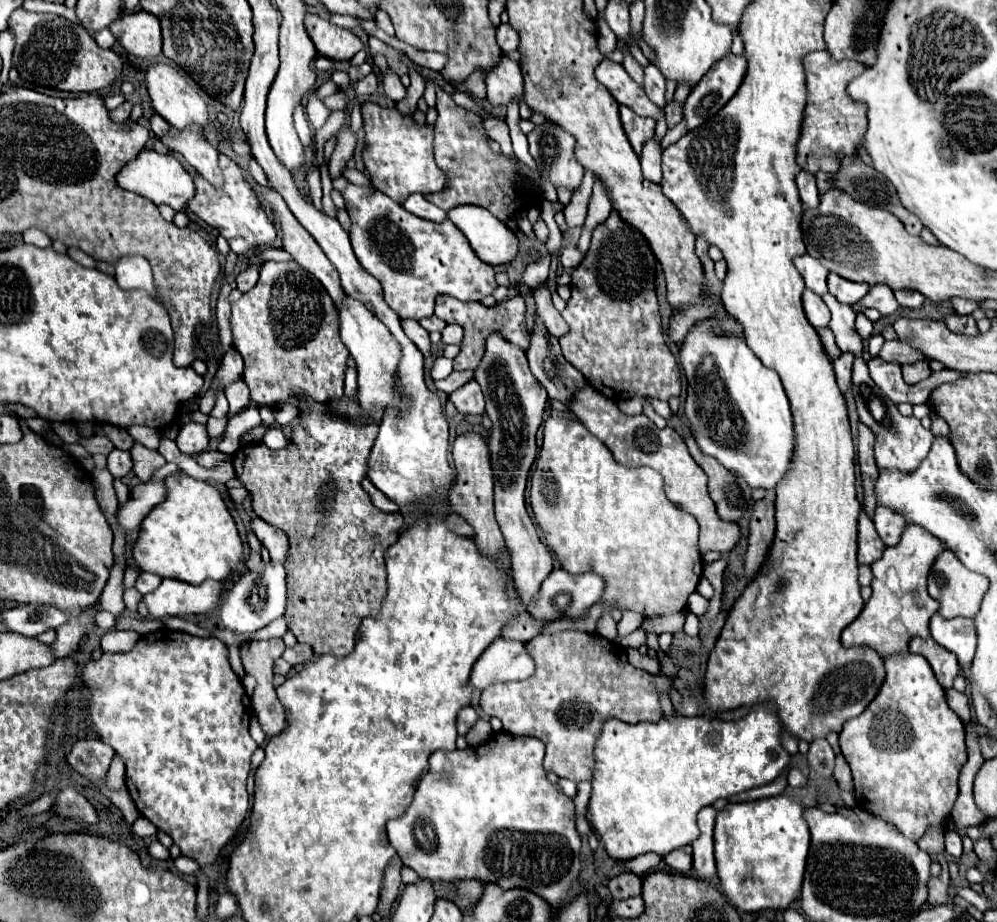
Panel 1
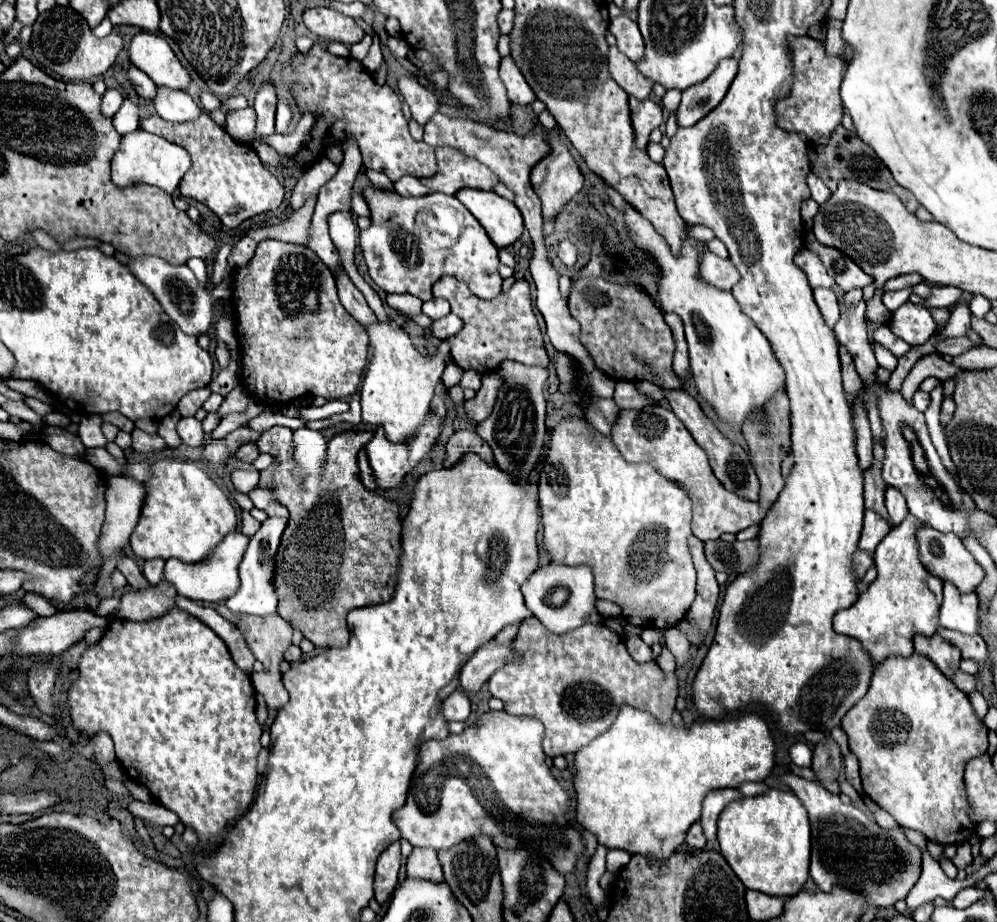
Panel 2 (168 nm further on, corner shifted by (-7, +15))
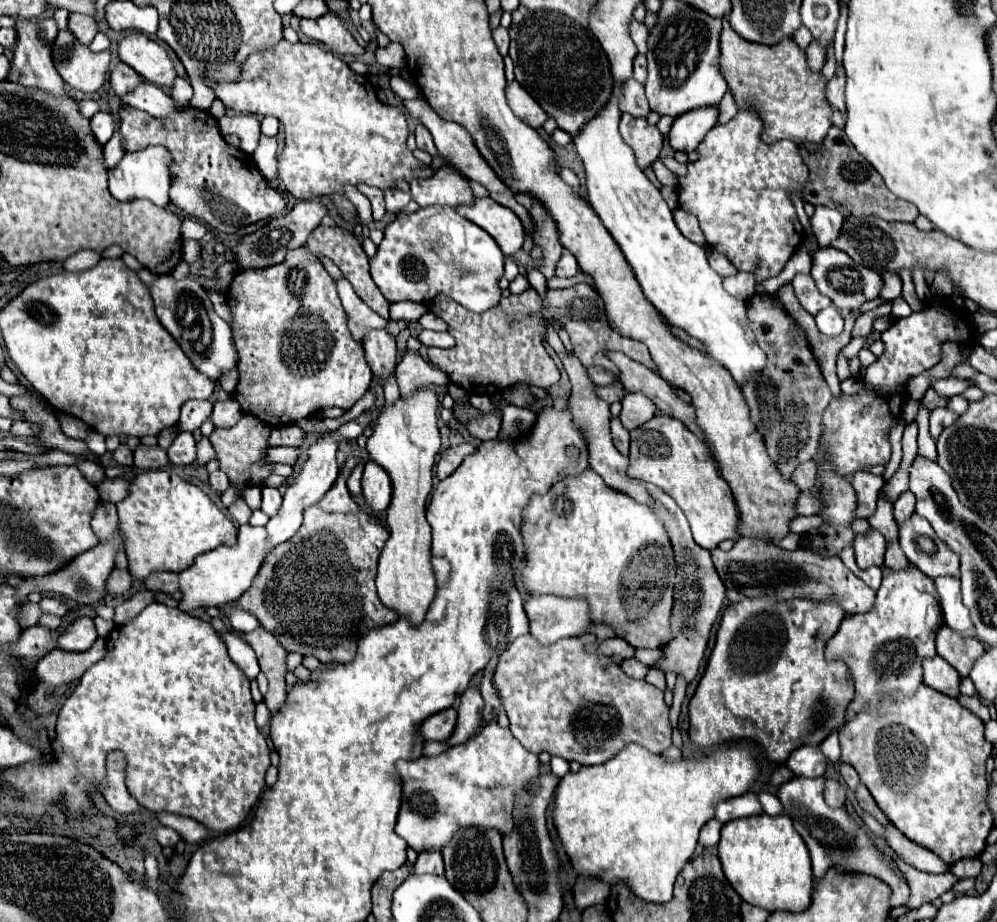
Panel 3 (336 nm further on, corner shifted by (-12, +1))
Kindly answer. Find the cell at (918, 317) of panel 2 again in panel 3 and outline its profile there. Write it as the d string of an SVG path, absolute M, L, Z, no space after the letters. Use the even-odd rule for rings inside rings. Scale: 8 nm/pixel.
M927 302L921 312L895 320L883 334L885 354L877 358L865 372L865 390L855 396L845 396L831 402L823 414L823 448L821 456L833 464L837 474L851 476L857 470L875 464L887 464L891 444L887 440L889 428L895 424L901 408L901 396L909 378L929 370L941 360L941 342L953 340L967 344L973 340L973 330L965 320L943 316L933 302Z

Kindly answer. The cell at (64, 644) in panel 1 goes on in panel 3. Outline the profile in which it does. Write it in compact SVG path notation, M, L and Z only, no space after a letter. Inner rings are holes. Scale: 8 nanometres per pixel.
M115 568L113 574L109 576L107 590L109 590L109 592L127 592L129 588L131 588L131 574Z

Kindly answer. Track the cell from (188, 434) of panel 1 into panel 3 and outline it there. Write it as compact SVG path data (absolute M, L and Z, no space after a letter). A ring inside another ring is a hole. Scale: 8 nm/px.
M179 432L167 450L173 464L193 464L197 460L197 442L191 432Z

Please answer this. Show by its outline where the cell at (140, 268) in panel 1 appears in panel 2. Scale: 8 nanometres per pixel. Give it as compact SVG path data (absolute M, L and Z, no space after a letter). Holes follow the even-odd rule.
M156 256L134 258L134 260L130 260L128 268L154 294L154 298L160 302L162 310L180 326L180 330L184 334L200 336L200 334L208 332L208 328L212 324L212 306L222 296L222 288L208 290L196 280L194 272L188 266L172 266Z

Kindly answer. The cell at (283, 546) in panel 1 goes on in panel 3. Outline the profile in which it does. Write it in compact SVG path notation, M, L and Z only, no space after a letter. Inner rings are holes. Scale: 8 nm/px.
M263 486L261 490L263 490L261 512L265 512L269 518L277 516L277 512L279 512L279 508L281 508L281 502L283 502L279 490L277 490L277 488L267 488L267 486Z

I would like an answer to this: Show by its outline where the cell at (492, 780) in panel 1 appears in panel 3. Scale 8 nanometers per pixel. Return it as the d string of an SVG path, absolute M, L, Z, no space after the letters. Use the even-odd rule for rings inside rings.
M493 720L493 722L489 722L487 726L483 726L481 732L475 734L473 738L469 738L469 740L463 742L463 744L457 744L457 746L449 748L447 752L443 752L443 754L439 754L439 756L421 756L421 758L409 760L409 762L399 760L399 762L397 762L397 770L399 770L401 778L403 778L403 798L401 798L401 810L399 810L399 816L397 816L397 834L399 834L415 852L431 852L431 850L443 850L443 846L447 846L447 844L451 842L453 834L455 834L459 828L471 828L471 826L477 826L477 828L481 828L481 830L495 828L495 830L499 830L503 836L505 836L505 834L511 834L511 832L513 832L513 806L515 806L513 802L515 802L515 798L517 798L517 792L521 792L521 790L525 790L525 792L535 792L535 790L537 790L535 780L539 778L539 758L537 758L535 754L531 754L527 748L523 748L521 742L511 734L509 728L501 728L501 726Z

